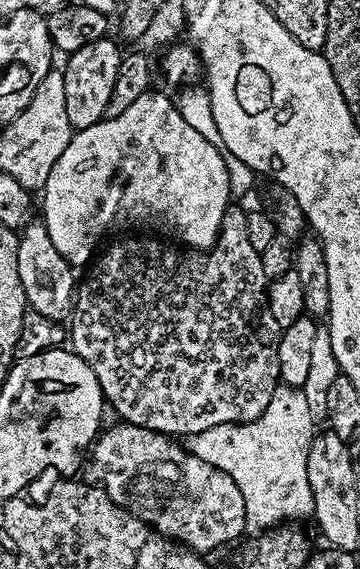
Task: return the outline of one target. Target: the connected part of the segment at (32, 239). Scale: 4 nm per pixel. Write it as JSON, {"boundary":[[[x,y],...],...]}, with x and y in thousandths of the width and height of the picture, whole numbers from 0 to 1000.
{"boundary":[[[94,387],[53,411],[53,492],[64,492],[64,513],[78,543],[97,545],[142,562],[169,566],[194,557],[208,529],[206,469],[142,429],[122,388]]]}

